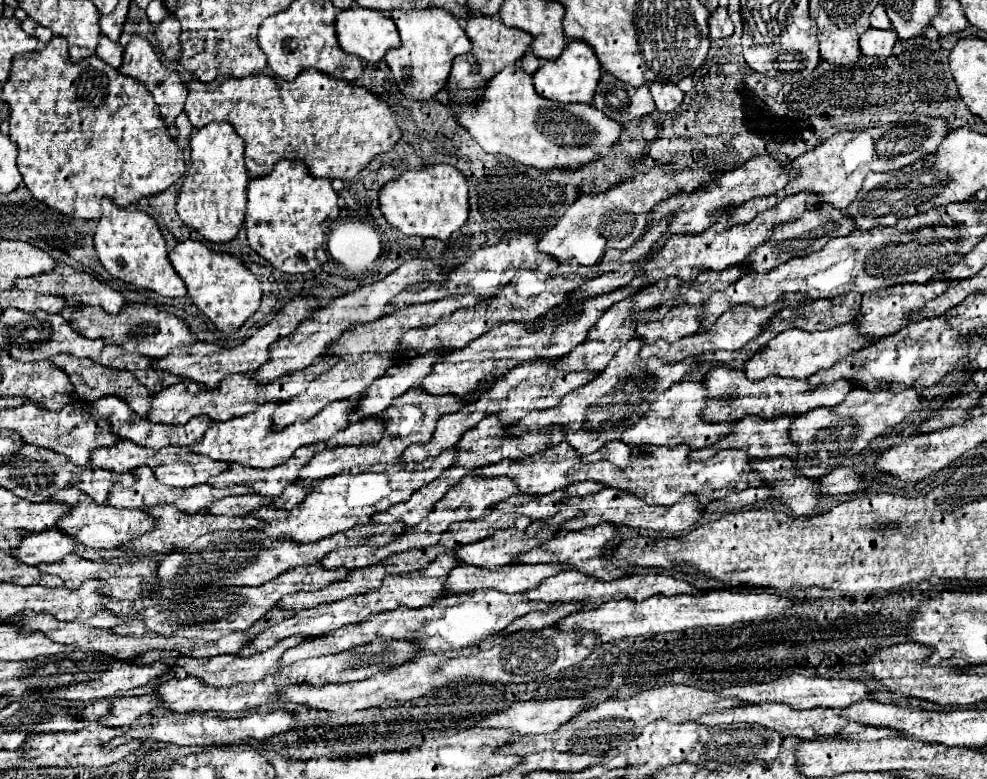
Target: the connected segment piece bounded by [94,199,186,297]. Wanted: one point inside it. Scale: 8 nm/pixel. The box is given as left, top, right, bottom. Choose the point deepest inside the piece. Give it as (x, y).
(128, 243)

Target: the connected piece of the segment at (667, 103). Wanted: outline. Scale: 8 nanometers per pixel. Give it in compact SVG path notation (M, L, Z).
M656 81L656 83L650 83L650 91L652 91L652 97L654 97L656 109L660 109L664 113L674 111L682 103L682 97L684 97L684 93L678 89L676 83Z

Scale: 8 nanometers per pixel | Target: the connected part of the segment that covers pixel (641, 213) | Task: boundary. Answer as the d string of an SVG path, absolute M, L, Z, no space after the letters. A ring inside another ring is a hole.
M656 165L646 173L636 173L634 177L610 187L604 193L596 195L580 195L576 203L568 207L564 217L542 235L538 241L538 249L556 257L560 265L586 265L592 267L602 261L602 255L612 249L628 249L634 241L646 231L648 215L652 207L678 191L692 191L700 185L712 181L716 173L710 169L682 169L674 171L672 165Z

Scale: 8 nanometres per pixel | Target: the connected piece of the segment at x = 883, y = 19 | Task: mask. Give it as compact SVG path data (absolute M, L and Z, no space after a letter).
M878 5L878 7L872 11L870 25L872 25L874 29L890 29L890 27L892 27L892 23L890 23L890 19L888 19L888 15L886 15L884 5Z

